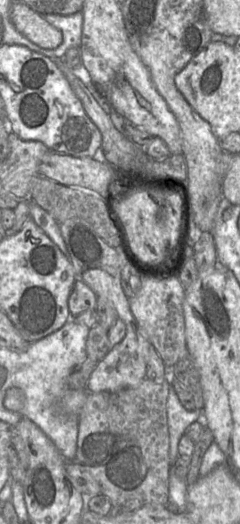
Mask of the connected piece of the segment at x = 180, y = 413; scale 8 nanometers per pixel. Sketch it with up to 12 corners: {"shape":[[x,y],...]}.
{"shape":[[171,388],[166,404],[170,467],[187,428],[202,411],[188,411]]}

